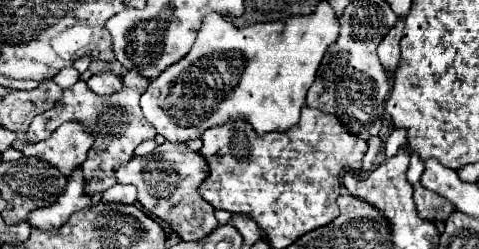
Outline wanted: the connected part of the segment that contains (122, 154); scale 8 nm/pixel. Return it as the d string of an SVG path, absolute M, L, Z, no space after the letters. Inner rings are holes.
M79 79L75 85L71 85L69 89L63 91L63 97L55 103L53 109L35 115L35 119L29 125L29 141L39 141L39 139L47 139L47 135L51 135L51 131L55 131L55 127L59 127L59 123L63 121L83 121L87 131L91 131L95 135L95 143L89 149L87 161L83 163L83 173L85 173L85 193L97 193L97 191L105 191L111 185L115 185L115 167L123 165L127 161L131 161L133 151L139 143L143 143L145 139L153 139L155 137L155 127L151 127L141 113L139 107L139 97L141 91L139 89L123 89L123 103L111 103L109 99L103 99L99 95L95 95L87 83L83 79Z

